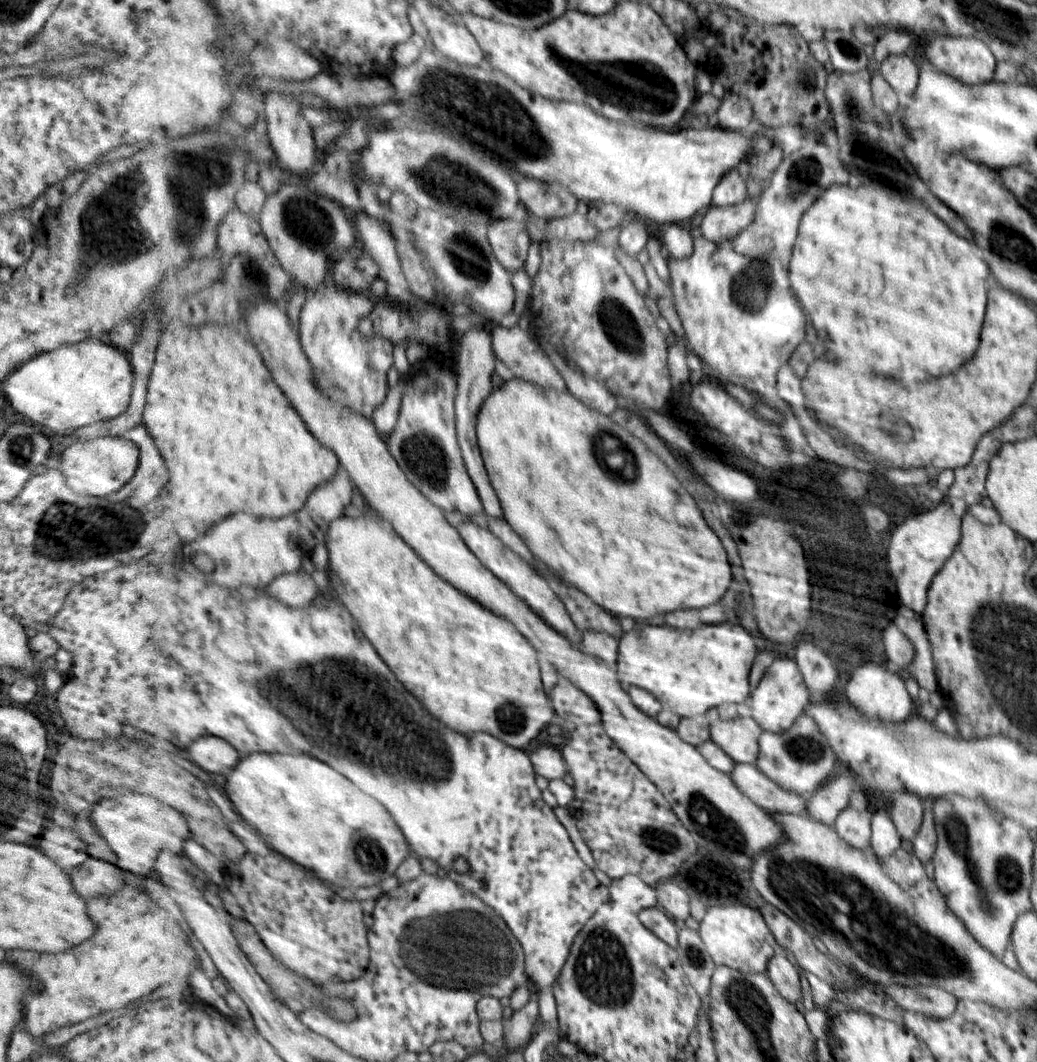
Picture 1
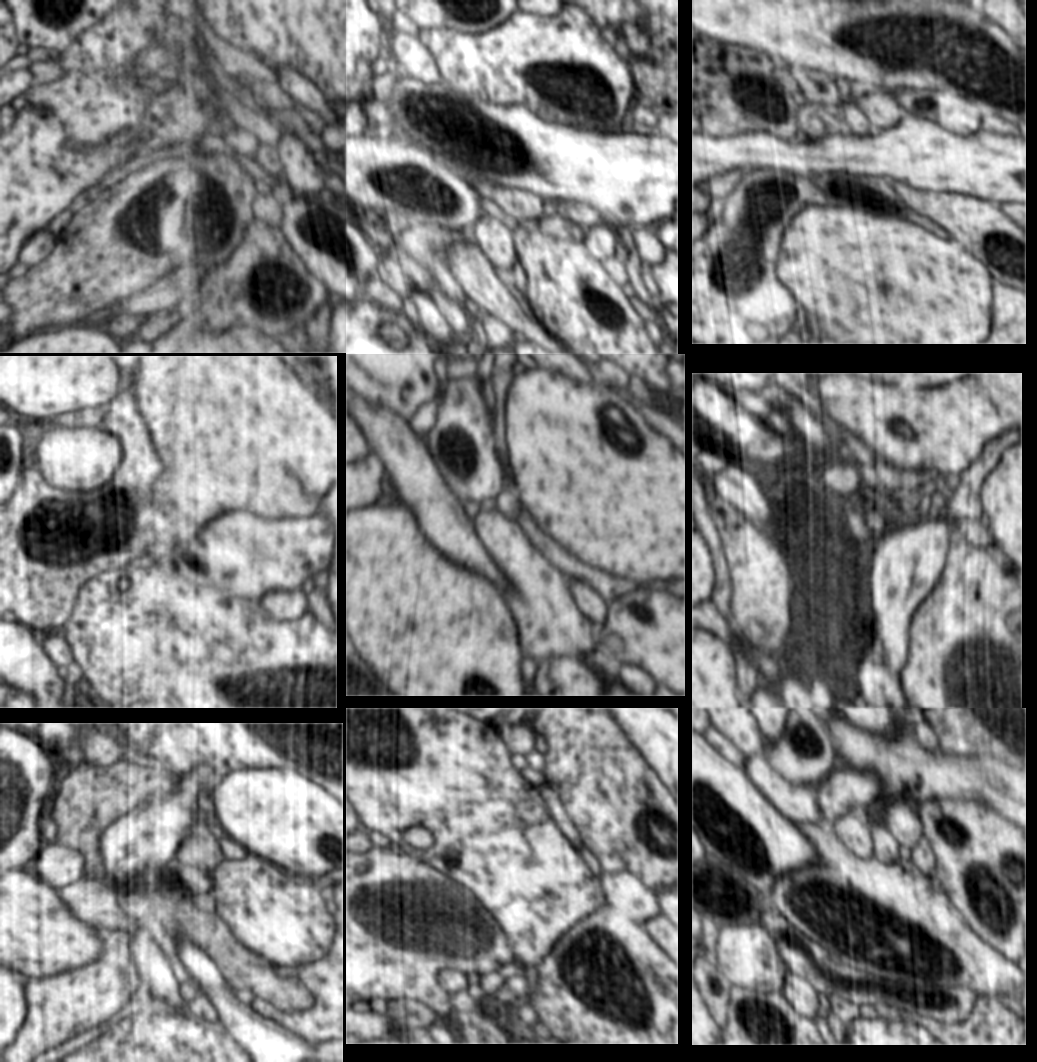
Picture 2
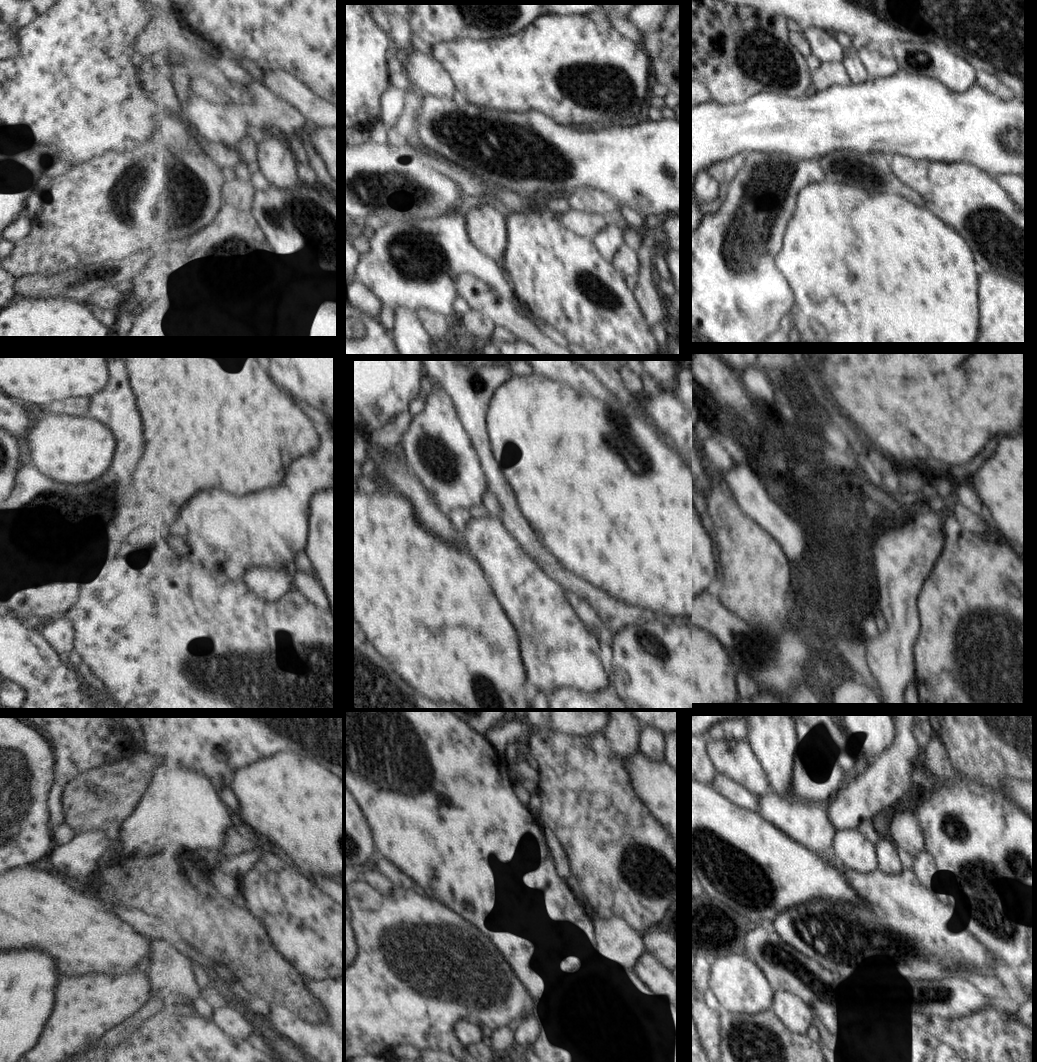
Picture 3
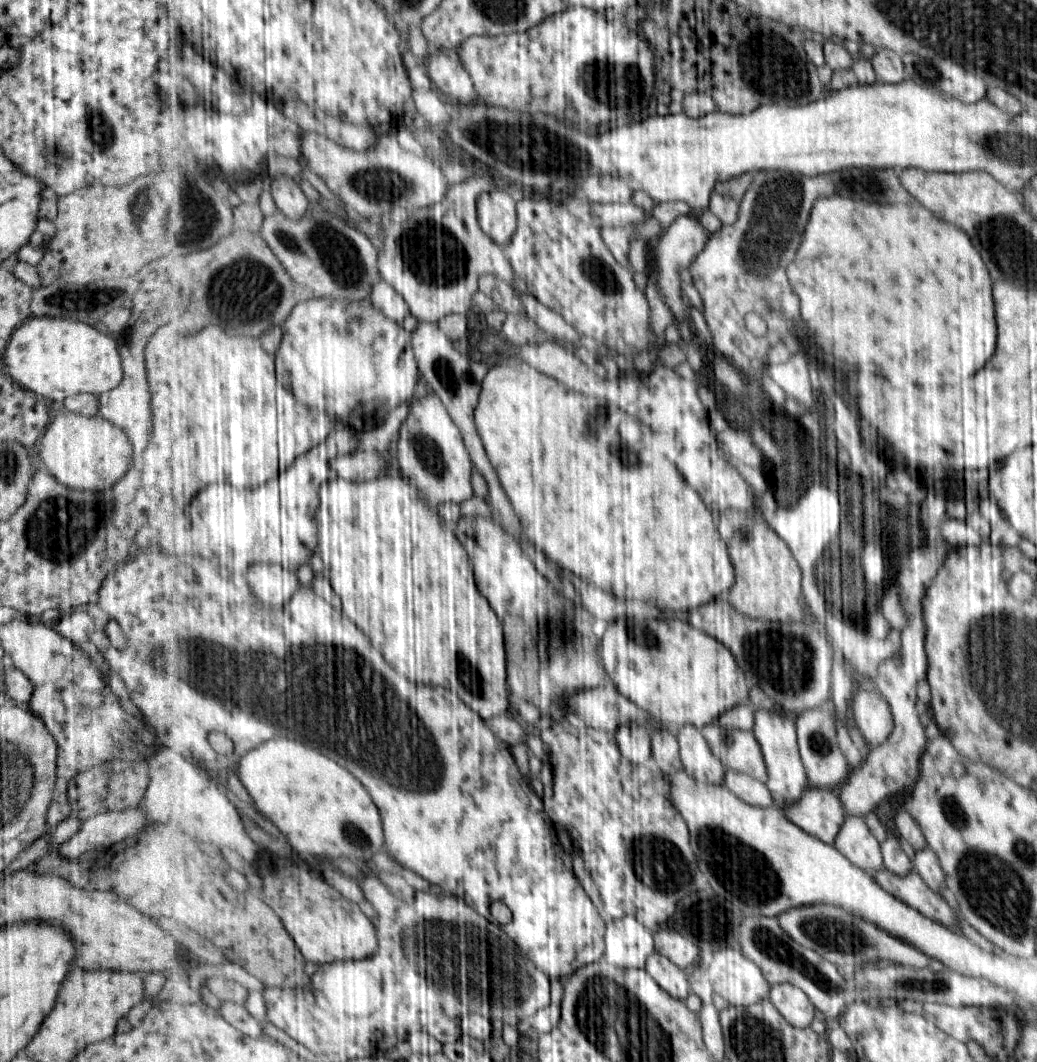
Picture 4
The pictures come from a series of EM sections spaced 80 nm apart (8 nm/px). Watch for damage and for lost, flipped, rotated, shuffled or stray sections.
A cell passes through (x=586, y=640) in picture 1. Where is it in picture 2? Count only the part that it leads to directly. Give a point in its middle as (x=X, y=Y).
(x=597, y=607)

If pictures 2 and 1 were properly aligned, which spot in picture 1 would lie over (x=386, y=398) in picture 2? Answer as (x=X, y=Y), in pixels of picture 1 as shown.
(x=340, y=405)

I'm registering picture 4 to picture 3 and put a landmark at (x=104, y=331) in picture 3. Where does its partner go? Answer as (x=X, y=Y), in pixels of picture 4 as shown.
(x=115, y=349)

